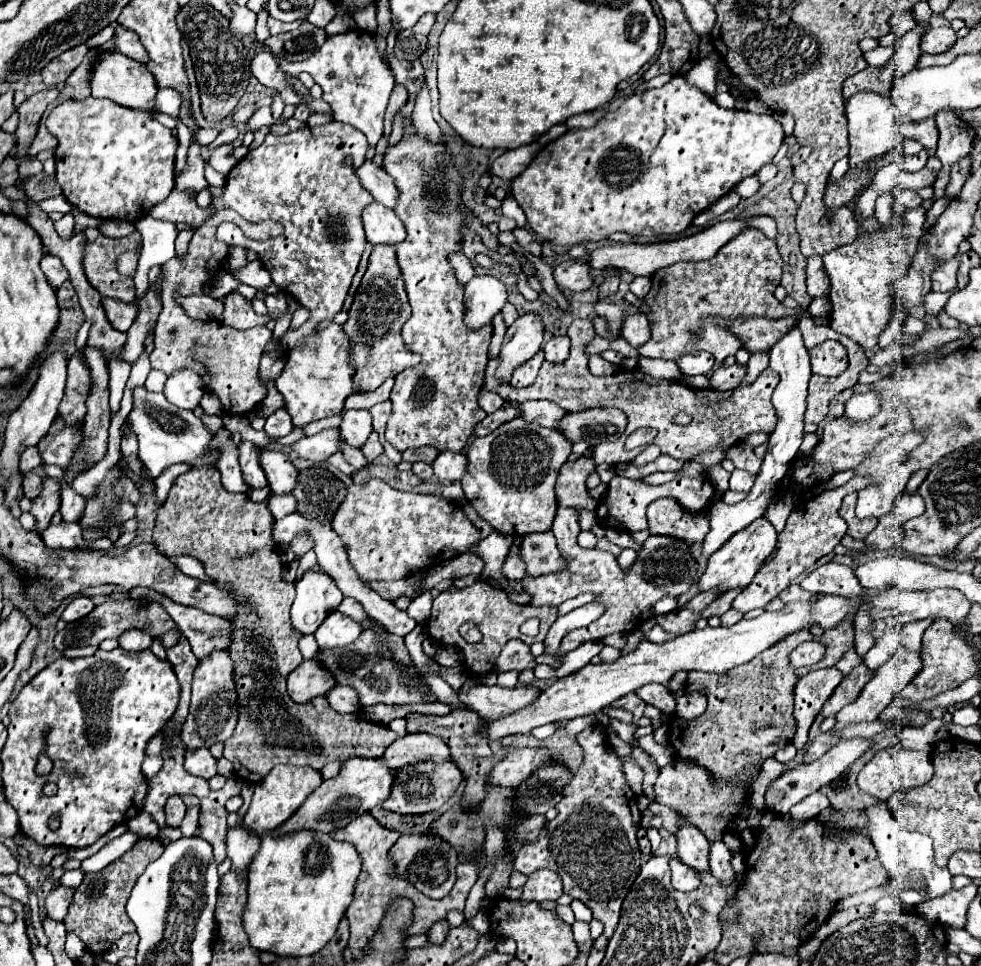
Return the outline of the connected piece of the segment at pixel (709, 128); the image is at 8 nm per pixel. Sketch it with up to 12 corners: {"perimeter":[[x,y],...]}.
{"perimeter":[[677,75],[545,145],[555,245],[681,233],[785,139]]}

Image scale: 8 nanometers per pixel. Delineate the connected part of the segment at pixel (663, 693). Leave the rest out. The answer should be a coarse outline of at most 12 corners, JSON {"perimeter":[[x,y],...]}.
{"perimeter":[[645,685],[637,695],[661,709],[675,713],[675,695],[667,685]]}

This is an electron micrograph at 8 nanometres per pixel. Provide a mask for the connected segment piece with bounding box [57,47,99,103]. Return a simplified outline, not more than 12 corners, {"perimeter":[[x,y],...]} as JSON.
{"perimeter":[[93,51],[85,57],[85,63],[77,67],[65,81],[57,101],[67,99],[79,101],[91,95],[89,81],[89,59]]}

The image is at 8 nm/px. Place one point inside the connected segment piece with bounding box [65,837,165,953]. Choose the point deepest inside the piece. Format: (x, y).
(97, 914)

